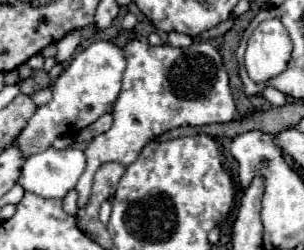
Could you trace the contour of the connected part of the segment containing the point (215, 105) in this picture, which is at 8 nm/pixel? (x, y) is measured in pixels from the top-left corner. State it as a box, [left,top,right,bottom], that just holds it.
[75,40,237,208]

